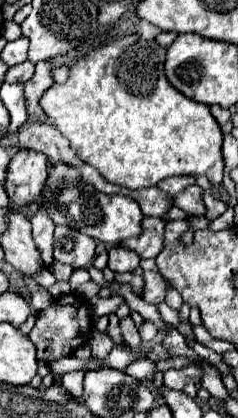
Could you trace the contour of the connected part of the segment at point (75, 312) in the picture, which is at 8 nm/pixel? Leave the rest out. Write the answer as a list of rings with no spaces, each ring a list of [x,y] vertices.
[[[74,293],[62,295],[60,299],[68,299],[68,303],[54,301],[48,309],[40,311],[36,325],[34,325],[34,329],[30,331],[30,335],[28,335],[28,339],[36,345],[38,359],[44,361],[44,363],[52,363],[52,361],[58,361],[58,359],[62,359],[62,357],[68,357],[70,353],[74,353],[78,347],[82,347],[82,345],[86,343],[88,333],[92,331],[92,329],[90,329],[92,317],[90,317],[88,301],[76,297]]]

